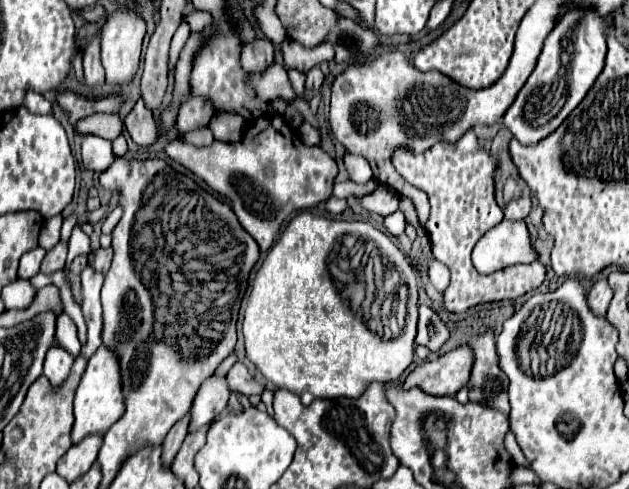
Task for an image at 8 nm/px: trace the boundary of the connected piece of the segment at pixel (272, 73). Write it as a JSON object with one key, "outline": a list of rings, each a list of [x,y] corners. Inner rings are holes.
{"outline":[[[281,64],[271,66],[269,72],[263,74],[251,74],[249,76],[251,86],[257,90],[259,100],[267,100],[273,102],[277,98],[297,98],[289,78],[287,78],[287,70]]]}

